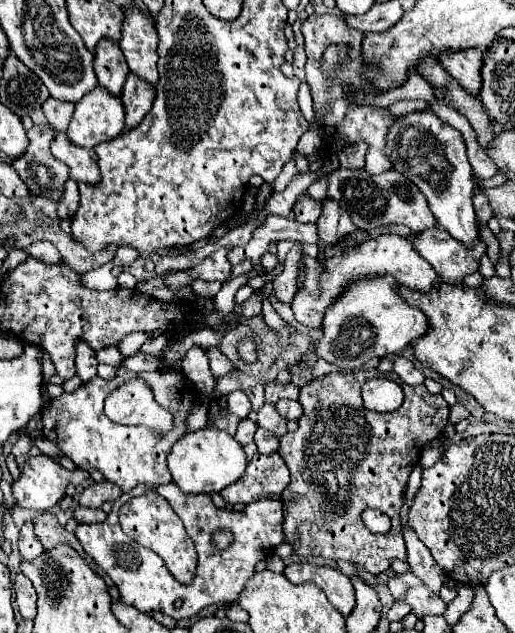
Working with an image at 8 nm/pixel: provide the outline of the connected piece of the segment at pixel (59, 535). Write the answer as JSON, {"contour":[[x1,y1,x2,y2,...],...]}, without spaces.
{"contour":[[49,511,41,513,41,515,33,517,33,523,35,523,35,533,37,533,39,541,43,543,45,551,51,551,51,549,53,549,57,543,67,543,67,541,69,541,69,543,71,543,71,547,73,547,73,549,75,549,75,551,77,551,77,553,83,557,85,563,87,563,87,565,89,565,93,571,103,578,108,586,114,585,111,578,84,551,81,543,77,541,75,534,65,531,65,527,63,527,63,525,59,525,59,521,55,519,55,515,53,515,53,513,49,513]]}

